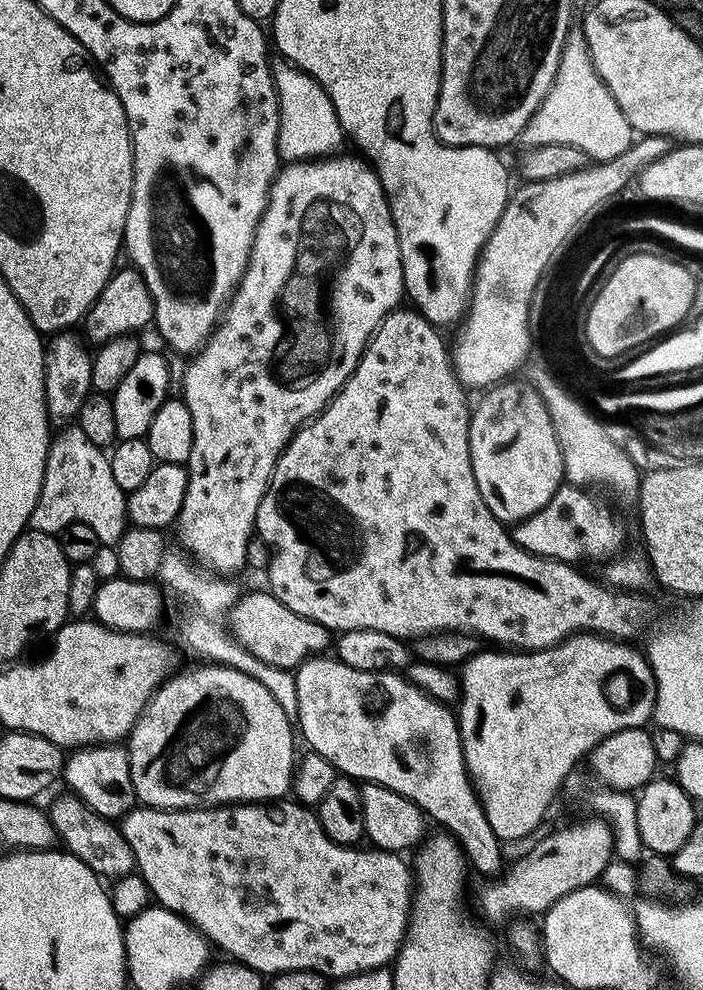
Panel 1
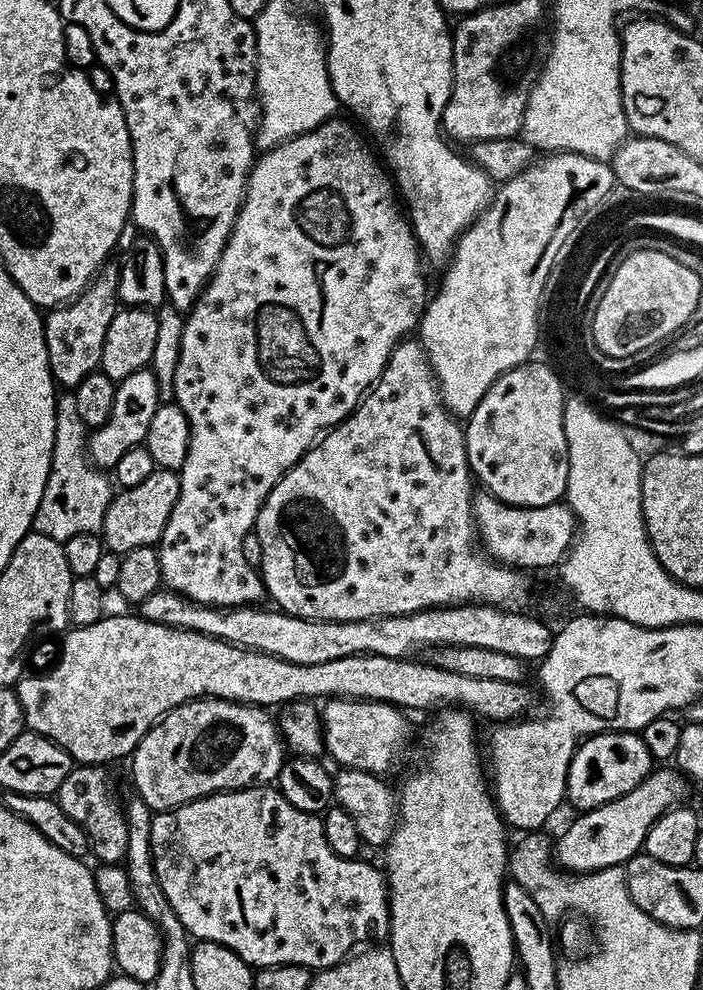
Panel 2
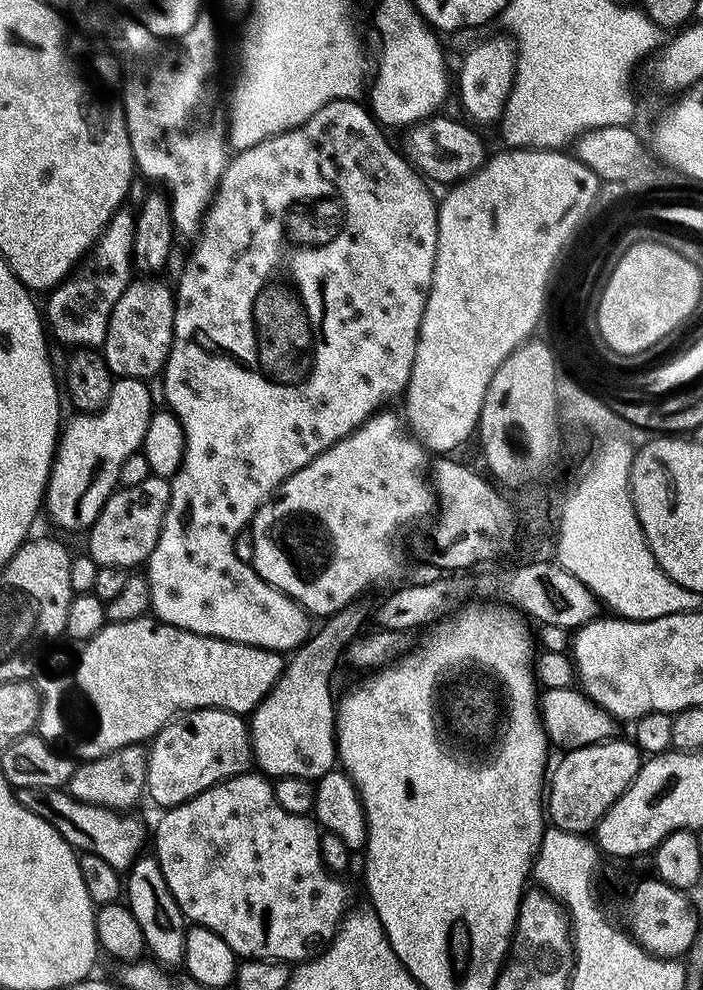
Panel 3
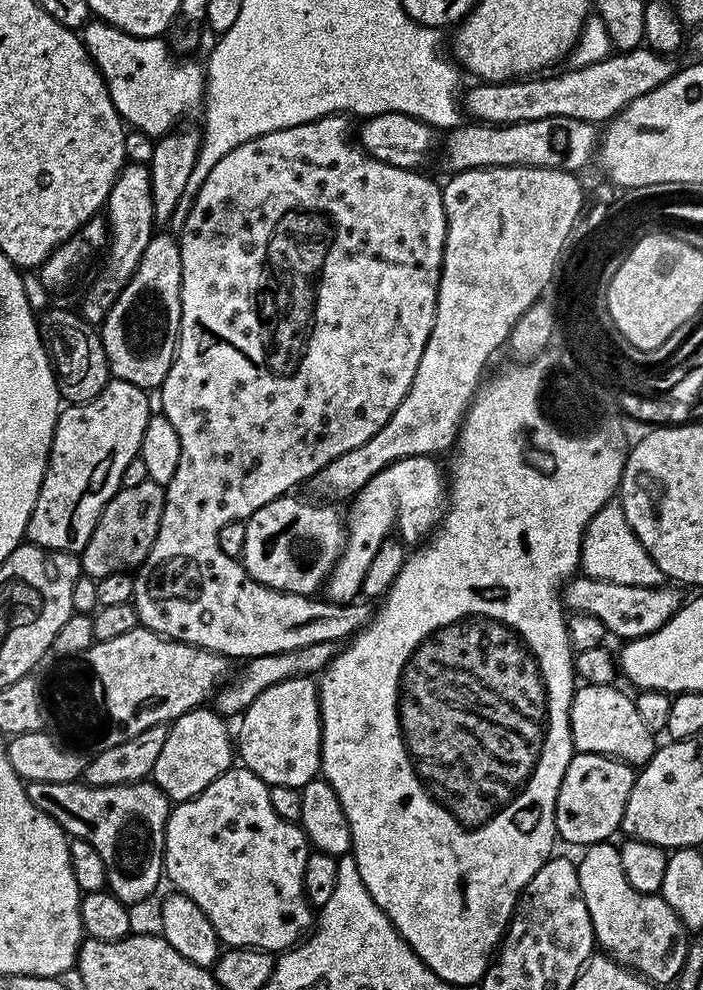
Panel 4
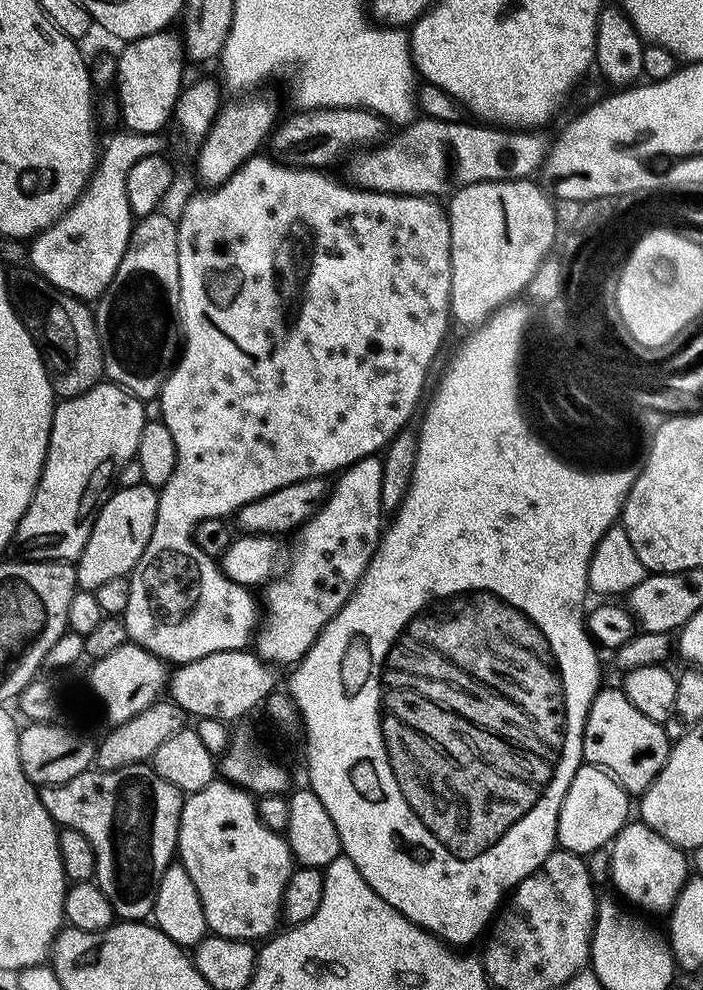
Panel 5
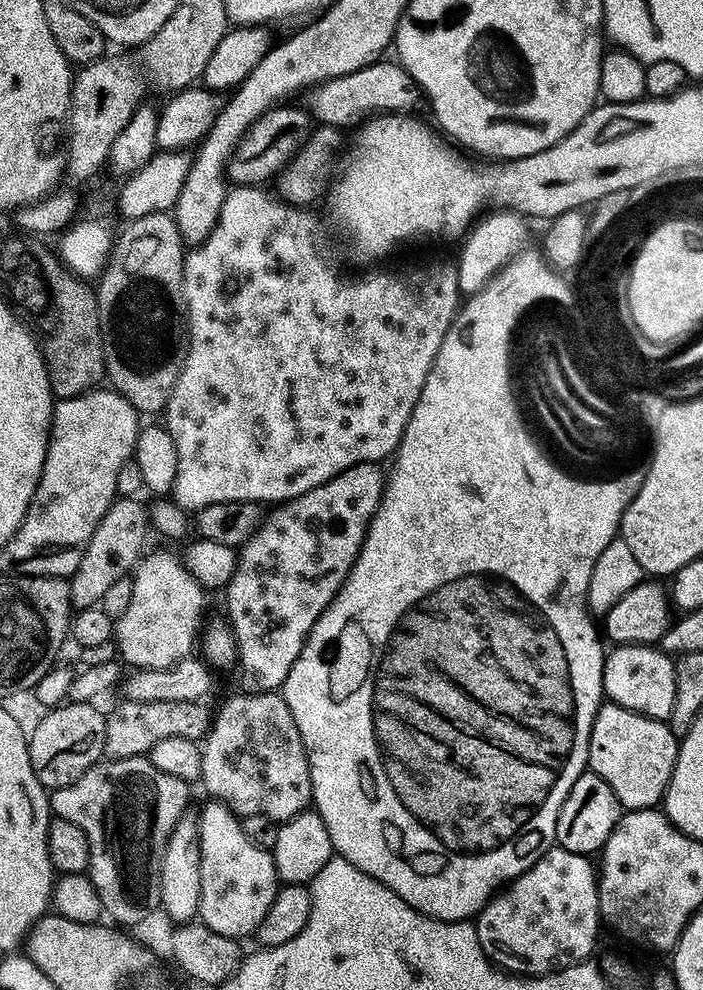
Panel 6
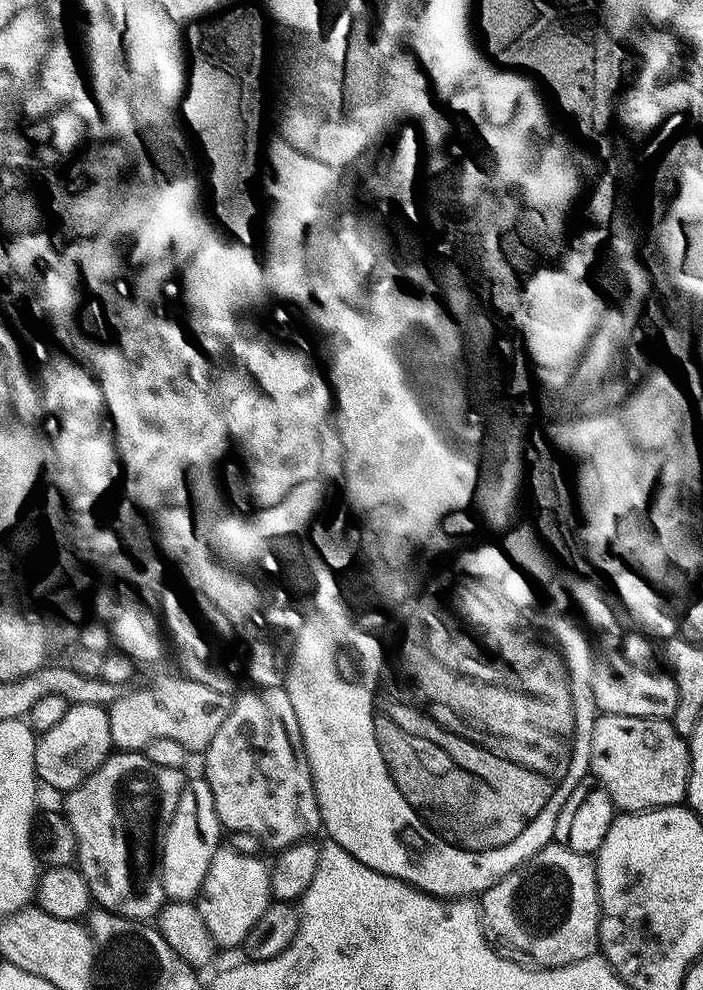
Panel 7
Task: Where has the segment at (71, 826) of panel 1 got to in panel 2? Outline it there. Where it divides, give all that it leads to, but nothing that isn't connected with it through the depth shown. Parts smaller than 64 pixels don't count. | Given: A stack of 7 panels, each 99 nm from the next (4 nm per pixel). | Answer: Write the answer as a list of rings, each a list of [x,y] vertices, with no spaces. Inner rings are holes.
[[[81,764],[73,767],[70,774],[54,793],[56,805],[78,826],[84,828],[88,836],[91,855],[101,864],[121,863],[128,855],[128,823],[124,817],[125,805],[116,797],[109,769],[94,764]]]

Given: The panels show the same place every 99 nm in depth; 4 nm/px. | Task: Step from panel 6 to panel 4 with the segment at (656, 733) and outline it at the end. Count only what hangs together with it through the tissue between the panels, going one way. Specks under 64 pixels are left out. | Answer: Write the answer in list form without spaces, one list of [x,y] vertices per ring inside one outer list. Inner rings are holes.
[[[586,683],[577,687],[570,706],[572,747],[576,752],[613,756],[614,759],[625,760],[630,765],[643,766],[656,753],[657,737],[650,726],[642,722],[635,699],[616,687],[612,684],[598,686]]]

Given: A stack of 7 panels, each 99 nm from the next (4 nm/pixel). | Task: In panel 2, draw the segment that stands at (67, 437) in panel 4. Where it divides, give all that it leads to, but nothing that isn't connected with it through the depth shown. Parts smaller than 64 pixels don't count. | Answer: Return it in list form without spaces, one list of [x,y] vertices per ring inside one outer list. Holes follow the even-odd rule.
[[[152,370],[135,372],[130,378],[119,381],[110,418],[87,437],[87,456],[91,463],[100,470],[112,470],[128,450],[143,445],[146,430],[150,430],[150,421],[154,419],[154,410],[161,403],[160,384]]]

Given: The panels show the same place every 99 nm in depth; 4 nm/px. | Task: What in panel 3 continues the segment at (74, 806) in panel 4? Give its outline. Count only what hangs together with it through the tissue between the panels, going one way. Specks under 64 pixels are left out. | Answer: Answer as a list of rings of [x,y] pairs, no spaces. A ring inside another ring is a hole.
[[[18,788],[15,789],[16,798],[18,802],[22,804],[22,806],[26,807],[27,810],[33,811],[34,814],[42,818],[47,824],[50,826],[54,826],[55,830],[58,830],[58,834],[62,834],[62,838],[65,842],[72,845],[73,849],[79,850],[81,853],[93,852],[94,854],[98,854],[102,858],[106,858],[106,862],[110,862],[110,866],[114,866],[115,868],[119,868],[121,870],[127,870],[132,867],[132,863],[136,861],[137,858],[145,851],[144,848],[144,839],[149,839],[150,832],[144,829],[144,824],[139,820],[138,817],[132,816],[136,814],[129,814],[128,812],[115,812],[113,808],[103,808],[102,806],[94,806],[93,804],[87,804],[86,802],[82,802],[78,798],[74,798],[70,795],[70,793],[66,790],[61,790],[58,788]]]

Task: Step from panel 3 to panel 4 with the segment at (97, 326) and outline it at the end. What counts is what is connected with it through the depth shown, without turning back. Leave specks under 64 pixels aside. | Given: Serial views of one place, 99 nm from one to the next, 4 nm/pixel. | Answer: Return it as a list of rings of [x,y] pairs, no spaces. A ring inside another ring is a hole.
[[[125,163],[108,195],[106,221],[109,237],[106,251],[103,253],[104,265],[101,266],[100,273],[93,278],[78,310],[79,315],[93,326],[99,325],[108,315],[108,311],[120,296],[120,291],[128,285],[130,278],[138,270],[142,253],[146,251],[150,238],[158,228],[154,218],[154,194],[147,163]]]

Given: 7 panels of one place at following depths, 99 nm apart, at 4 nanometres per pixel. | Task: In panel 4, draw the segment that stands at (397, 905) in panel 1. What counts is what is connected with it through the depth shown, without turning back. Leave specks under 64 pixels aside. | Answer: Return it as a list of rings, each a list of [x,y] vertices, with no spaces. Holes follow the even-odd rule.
[[[233,766],[218,778],[214,778],[214,782],[210,782],[210,786],[206,786],[206,790],[202,790],[194,798],[179,801],[169,811],[164,822],[164,871],[167,879],[172,879],[171,887],[192,899],[202,910],[202,914],[206,914],[206,918],[210,918],[210,926],[214,926],[221,945],[233,948],[263,948],[266,952],[279,954],[301,943],[302,937],[314,924],[314,909],[308,902],[308,895],[304,893],[304,875],[306,874],[306,858],[310,851],[310,841],[299,823],[286,818],[278,818],[278,814],[274,814],[274,806],[270,806],[268,789],[269,787],[264,784],[262,778],[256,777],[250,769]]]

